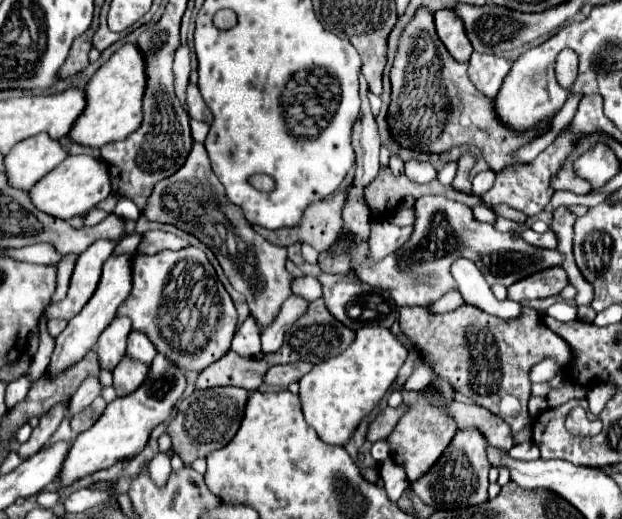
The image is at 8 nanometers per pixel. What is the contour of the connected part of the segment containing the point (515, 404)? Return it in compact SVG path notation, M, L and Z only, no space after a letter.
M465 304L453 312L447 312L447 314L431 314L431 312L427 312L427 306L415 306L415 308L401 308L399 326L401 326L401 332L419 350L421 360L431 364L433 372L439 378L449 380L457 394L463 394L463 396L471 398L475 404L493 412L495 416L501 416L511 426L513 434L531 426L531 416L527 412L527 400L531 396L531 382L527 378L529 368L545 358L553 358L559 364L559 368L563 368L563 370L567 370L573 364L571 346L561 336L557 336L553 330L547 328L545 322L541 320L541 316L537 316L537 310L533 310L533 308L523 308L523 316L519 320L499 320L469 304Z

